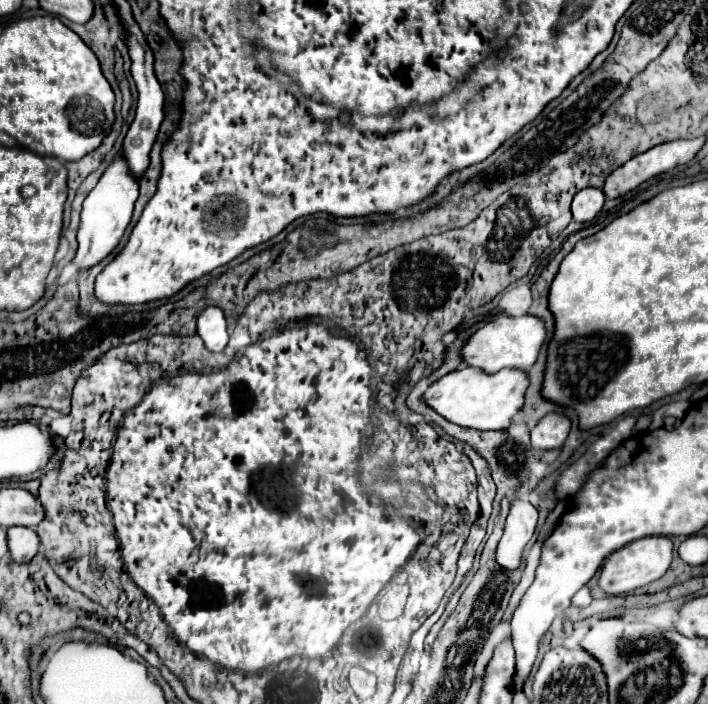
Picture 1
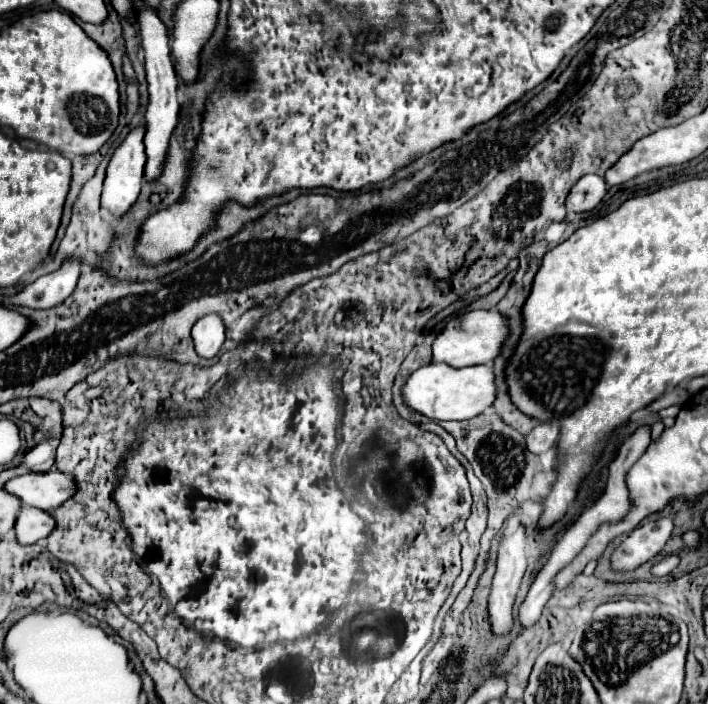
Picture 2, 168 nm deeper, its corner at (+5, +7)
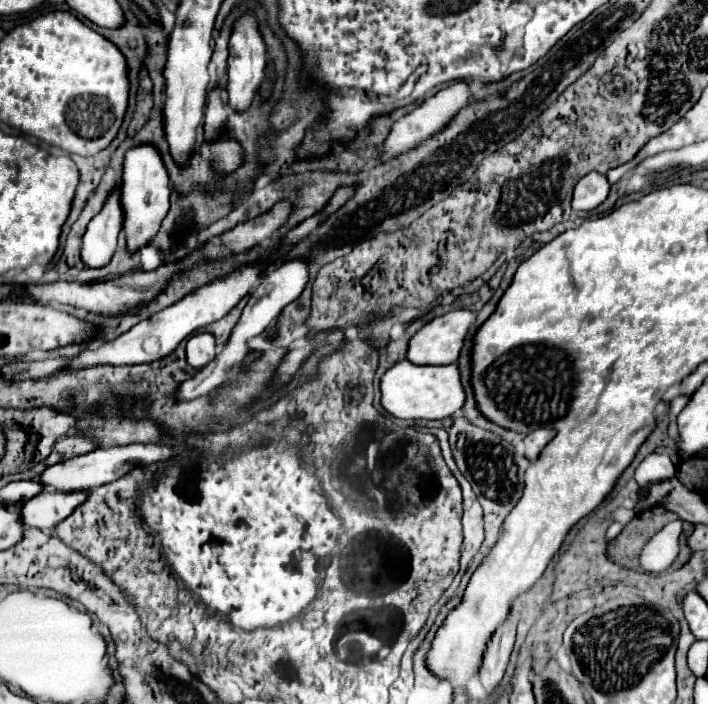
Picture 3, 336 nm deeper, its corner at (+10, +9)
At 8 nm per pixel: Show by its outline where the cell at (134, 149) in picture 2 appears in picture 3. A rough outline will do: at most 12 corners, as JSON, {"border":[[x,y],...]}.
{"border":[[120,185],[106,197],[82,237],[86,267],[112,259],[124,225]]}

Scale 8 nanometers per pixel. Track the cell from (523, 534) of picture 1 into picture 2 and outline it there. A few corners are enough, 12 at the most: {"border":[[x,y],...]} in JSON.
{"border":[[525,529],[505,537],[487,607],[495,635],[513,631]]}

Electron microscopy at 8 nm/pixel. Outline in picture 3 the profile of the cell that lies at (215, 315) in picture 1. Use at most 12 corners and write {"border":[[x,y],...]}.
{"border":[[192,335],[186,345],[188,363],[204,367],[216,357],[214,335]]}

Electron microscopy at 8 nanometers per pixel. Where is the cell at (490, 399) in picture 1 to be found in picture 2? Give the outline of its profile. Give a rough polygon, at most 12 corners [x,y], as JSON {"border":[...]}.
{"border":[[429,363],[407,377],[407,407],[465,421],[495,399],[489,365]]}

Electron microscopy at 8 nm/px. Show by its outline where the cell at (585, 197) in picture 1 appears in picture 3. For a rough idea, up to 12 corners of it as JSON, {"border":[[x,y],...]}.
{"border":[[602,173],[584,175],[572,197],[572,209],[590,211],[610,191]]}

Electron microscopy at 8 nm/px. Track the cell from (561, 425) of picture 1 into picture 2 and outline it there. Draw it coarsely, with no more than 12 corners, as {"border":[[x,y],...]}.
{"border":[[541,423],[527,435],[527,449],[541,455],[557,443],[559,425]]}

